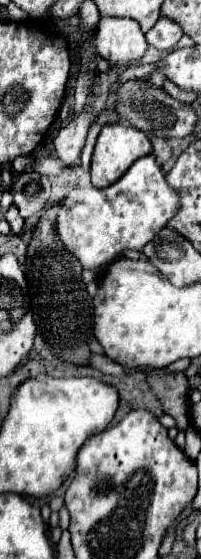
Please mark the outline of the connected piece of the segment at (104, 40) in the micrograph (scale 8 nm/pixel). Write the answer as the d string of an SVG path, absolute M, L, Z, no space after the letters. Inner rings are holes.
M101 17L95 29L95 45L97 53L115 67L139 59L149 47L139 23L125 17Z

